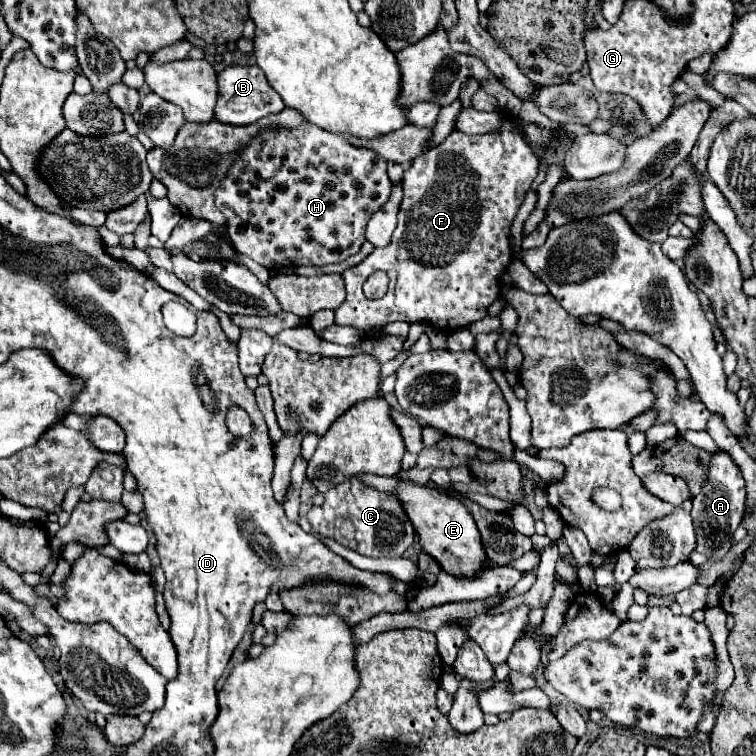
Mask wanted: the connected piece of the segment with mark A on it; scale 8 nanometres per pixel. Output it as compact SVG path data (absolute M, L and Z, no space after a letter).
M713 452L707 464L707 482L701 492L693 498L691 518L697 530L697 552L709 556L709 560L719 560L731 548L731 536L743 520L745 512L745 480L741 478L739 466L727 452Z

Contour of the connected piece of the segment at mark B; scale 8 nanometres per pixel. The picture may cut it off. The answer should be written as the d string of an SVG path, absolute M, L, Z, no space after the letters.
M257 64L231 65L217 74L217 84L219 84L219 100L215 114L219 122L247 126L265 116L279 114L285 108L279 94L267 84L265 74Z

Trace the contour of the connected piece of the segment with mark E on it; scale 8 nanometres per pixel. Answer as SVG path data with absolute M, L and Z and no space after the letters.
M399 480L399 486L395 488L393 494L399 498L407 518L411 520L423 550L431 554L441 564L443 570L457 576L467 576L485 568L487 558L485 552L481 550L479 530L475 526L473 516L459 500L451 498L443 490L431 488L427 484L419 486L409 480Z

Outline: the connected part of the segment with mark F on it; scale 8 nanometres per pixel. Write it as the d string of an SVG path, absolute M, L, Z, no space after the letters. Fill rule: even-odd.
M503 124L501 130L485 134L485 136L469 136L465 132L453 130L439 146L435 146L433 150L427 150L425 154L421 154L421 158L415 158L409 164L409 168L405 170L405 176L403 176L403 200L401 200L401 206L399 206L399 222L397 222L397 228L393 232L393 240L391 240L391 244L387 248L375 248L361 264L357 264L351 270L343 272L345 288L347 288L347 298L335 310L335 324L353 326L357 330L369 332L375 326L385 326L385 324L391 324L391 322L397 322L397 320L405 320L405 322L417 322L417 320L421 320L421 322L429 322L429 324L433 324L433 326L437 326L441 330L457 330L457 328L463 328L467 324L473 324L477 320L483 320L487 316L487 308L495 300L499 300L499 294L501 294L501 276L503 276L503 272L507 270L507 266L509 266L509 262L513 258L513 252L509 248L509 228L511 228L511 224L513 224L513 220L515 220L515 216L519 212L519 206L523 202L525 192L529 190L531 182L537 176L537 168L539 168L537 158L527 148L527 144L523 142L519 130L513 128L513 124ZM377 270L383 270L389 276L389 292L381 300L369 300L363 294L363 284Z

